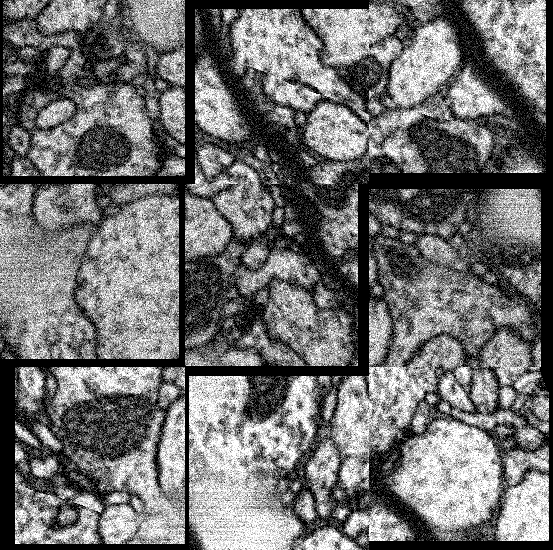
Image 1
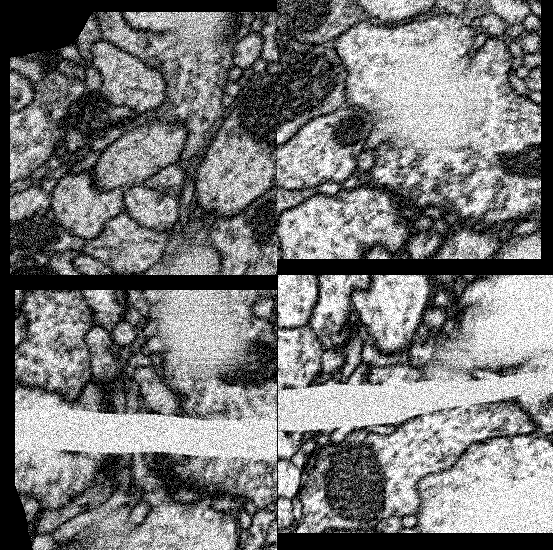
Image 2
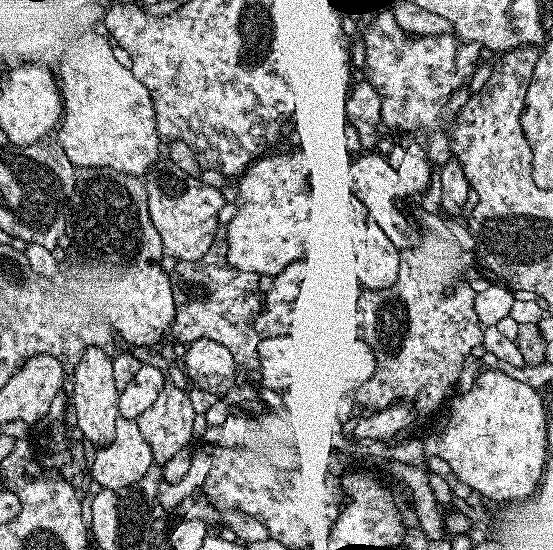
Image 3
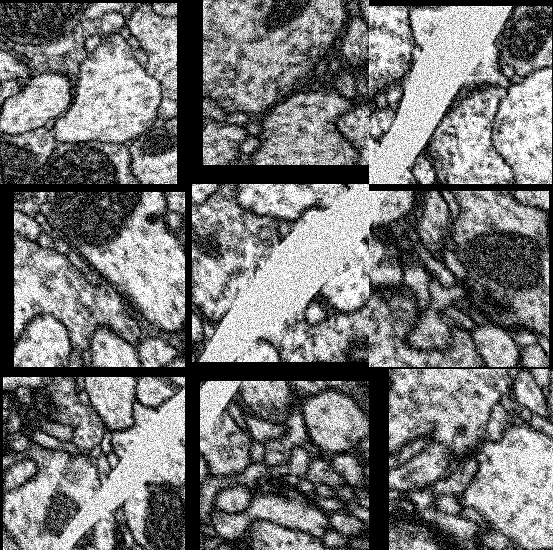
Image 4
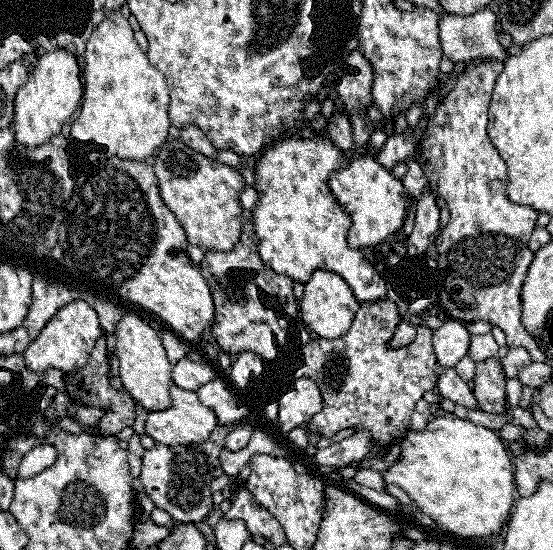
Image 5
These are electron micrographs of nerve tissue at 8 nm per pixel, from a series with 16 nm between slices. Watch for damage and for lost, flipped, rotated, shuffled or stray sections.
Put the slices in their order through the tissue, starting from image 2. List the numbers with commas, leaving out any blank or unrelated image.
2, 3, 1, 5, 4

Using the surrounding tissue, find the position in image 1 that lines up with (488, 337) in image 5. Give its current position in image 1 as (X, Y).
(125, 505)

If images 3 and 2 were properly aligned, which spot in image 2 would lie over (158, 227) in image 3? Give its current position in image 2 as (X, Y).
(299, 134)

